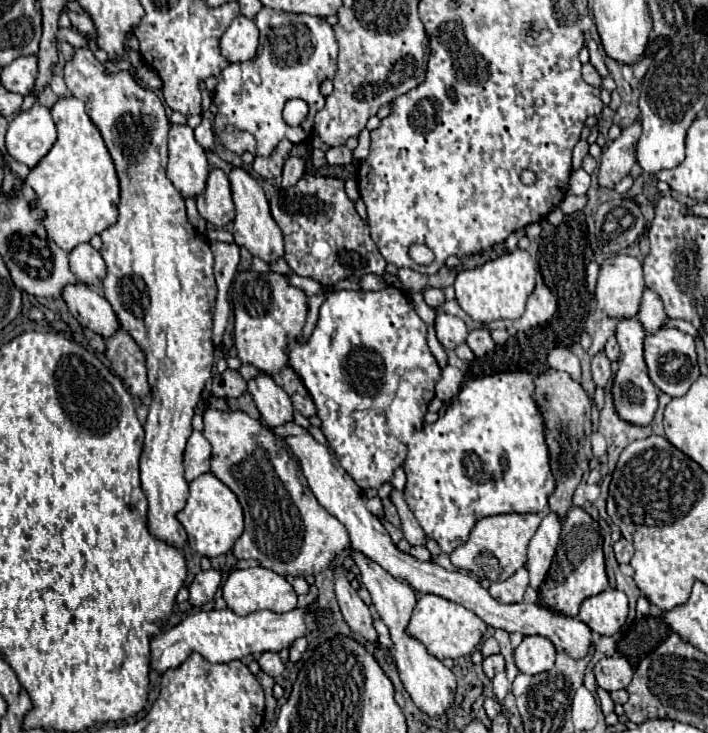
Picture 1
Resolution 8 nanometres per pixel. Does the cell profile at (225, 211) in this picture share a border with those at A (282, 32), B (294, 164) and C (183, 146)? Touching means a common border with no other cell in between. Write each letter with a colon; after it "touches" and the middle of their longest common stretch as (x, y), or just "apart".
A: apart
B: apart
C: touches (205, 184)

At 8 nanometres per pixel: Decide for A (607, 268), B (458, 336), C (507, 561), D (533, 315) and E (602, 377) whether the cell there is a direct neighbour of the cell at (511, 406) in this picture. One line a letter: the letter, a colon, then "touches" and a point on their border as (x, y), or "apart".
A: apart
B: apart
C: touches (493, 515)
D: apart
E: apart

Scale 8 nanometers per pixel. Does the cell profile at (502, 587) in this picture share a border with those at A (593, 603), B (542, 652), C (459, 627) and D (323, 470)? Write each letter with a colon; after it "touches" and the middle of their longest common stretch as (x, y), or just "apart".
A: apart
B: apart
C: apart
D: touches (501, 602)

